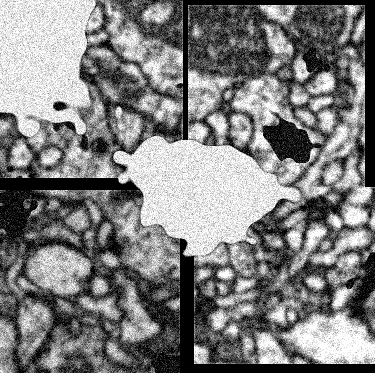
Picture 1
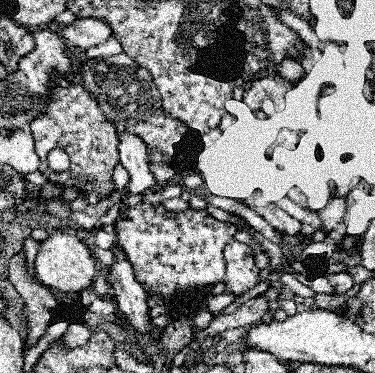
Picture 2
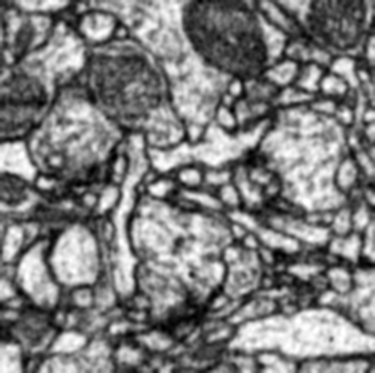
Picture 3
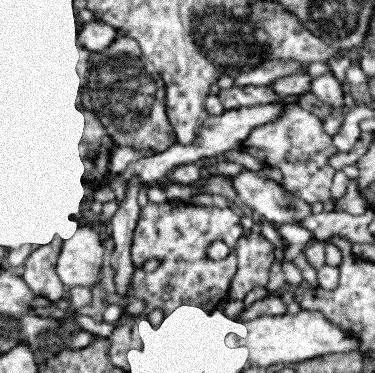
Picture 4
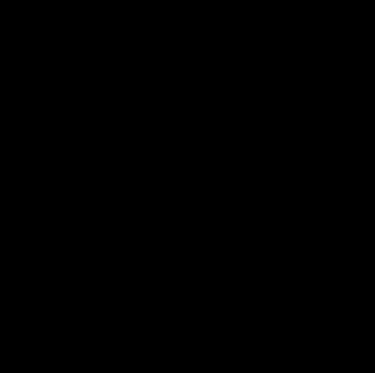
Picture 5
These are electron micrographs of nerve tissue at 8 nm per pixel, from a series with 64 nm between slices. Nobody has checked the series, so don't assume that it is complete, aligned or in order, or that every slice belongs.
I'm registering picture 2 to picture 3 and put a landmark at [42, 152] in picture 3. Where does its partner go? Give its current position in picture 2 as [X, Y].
[47, 146]

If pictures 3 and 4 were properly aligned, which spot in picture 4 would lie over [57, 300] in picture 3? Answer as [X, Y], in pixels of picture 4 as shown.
[62, 302]

